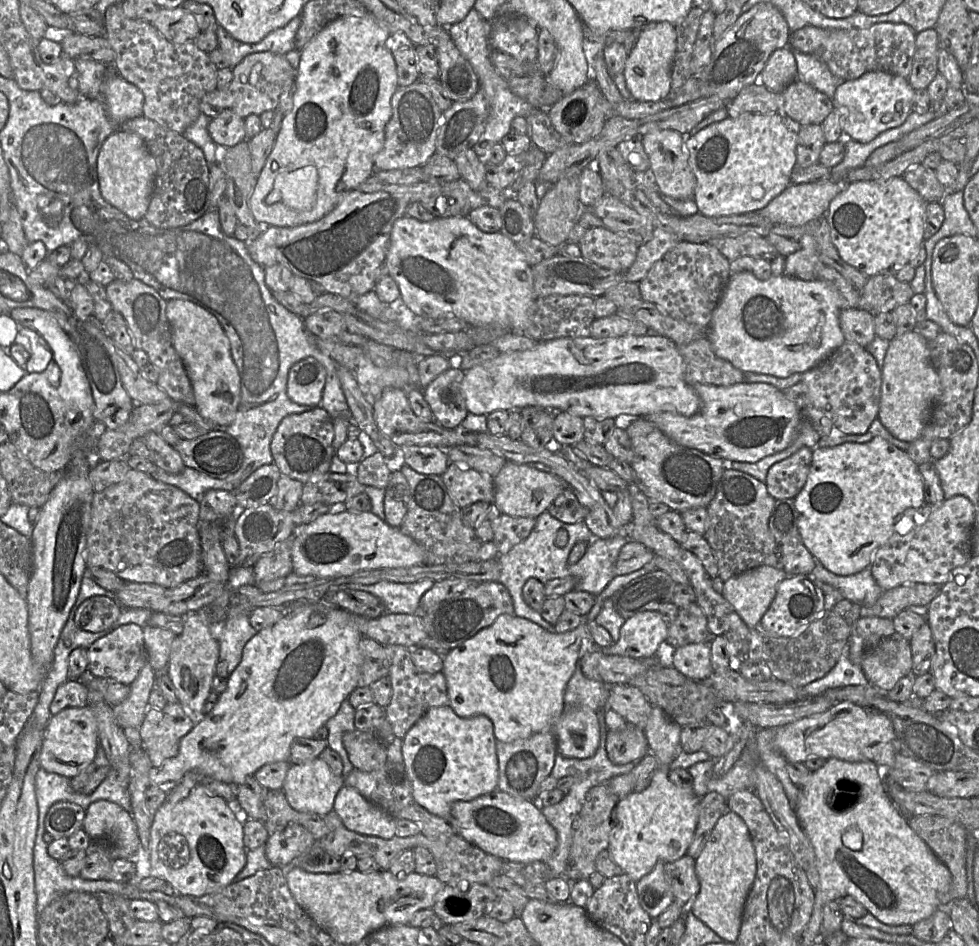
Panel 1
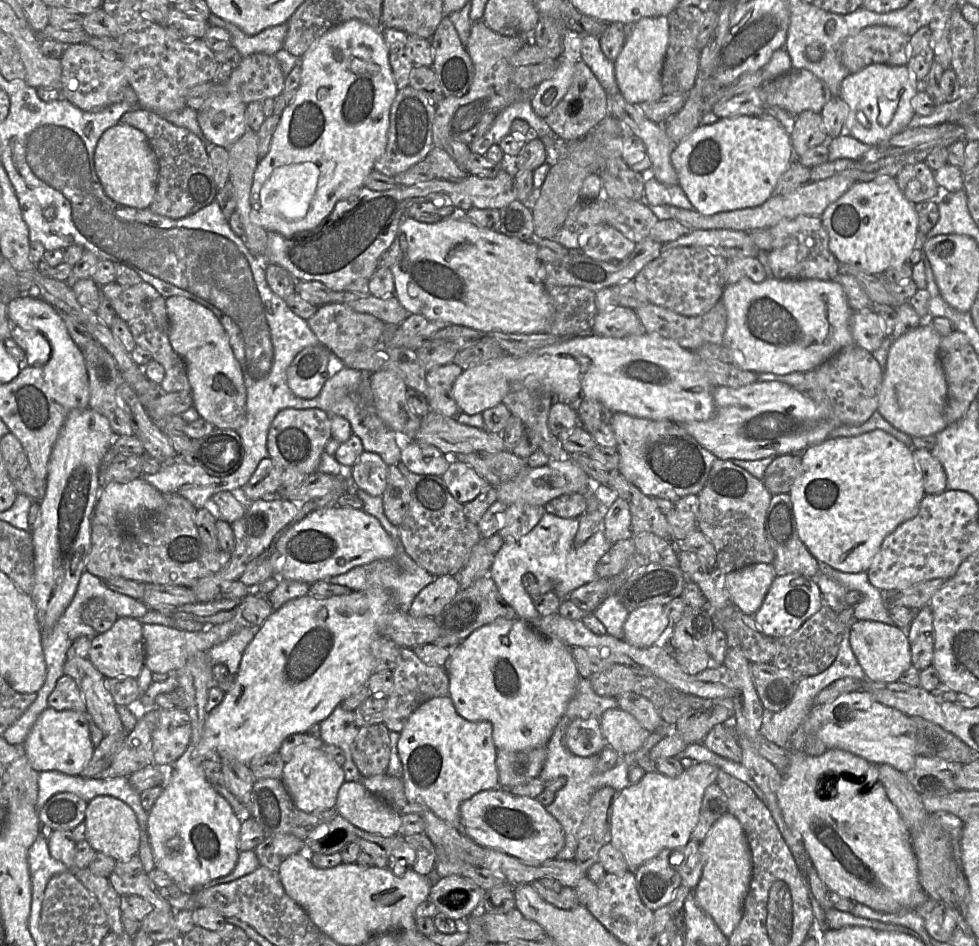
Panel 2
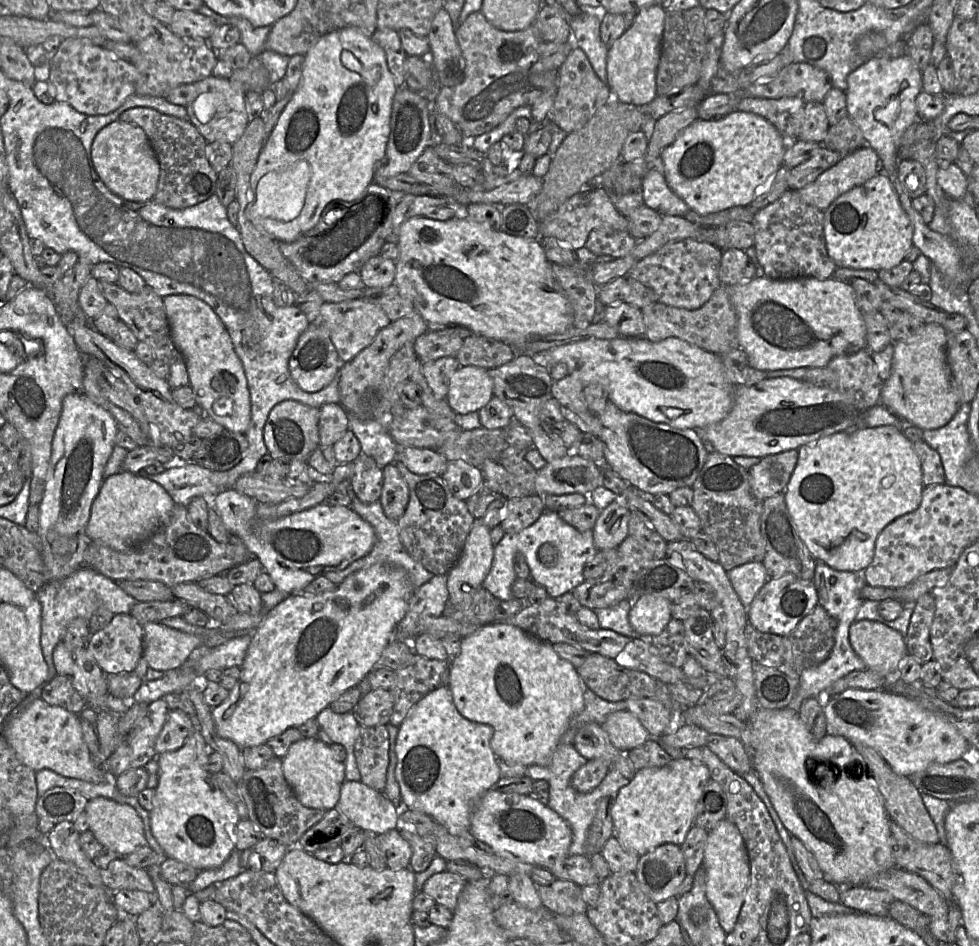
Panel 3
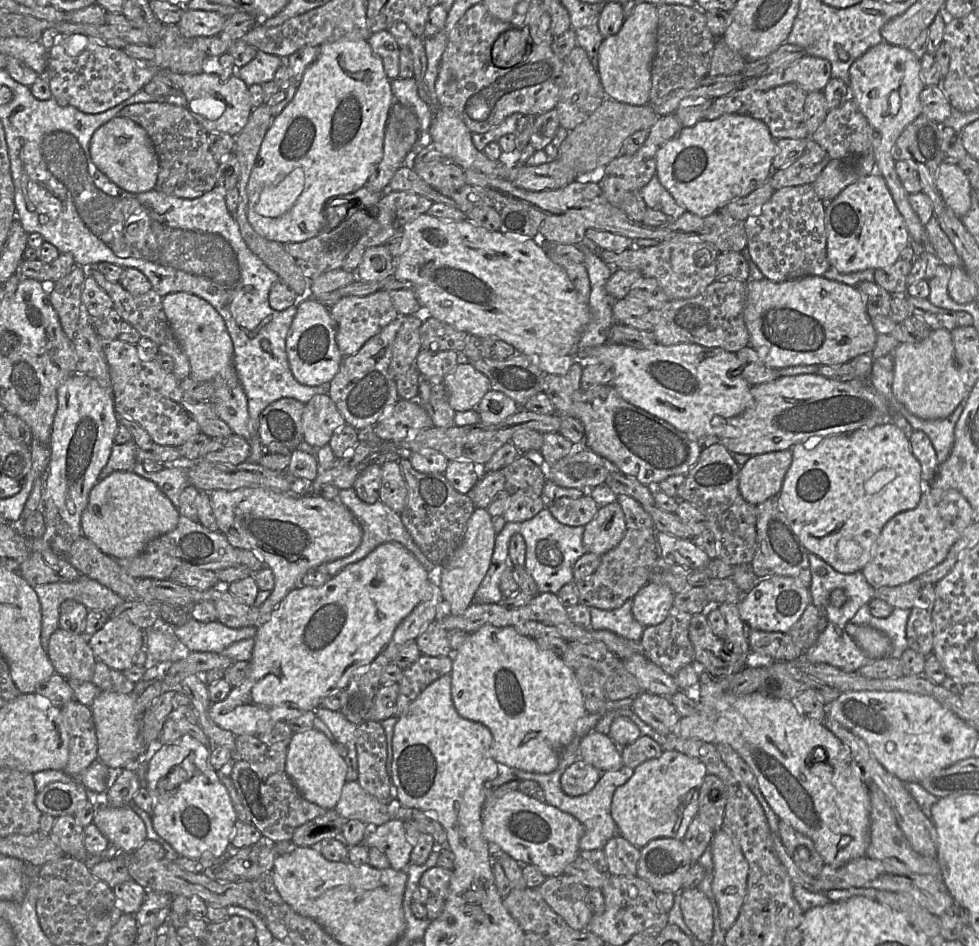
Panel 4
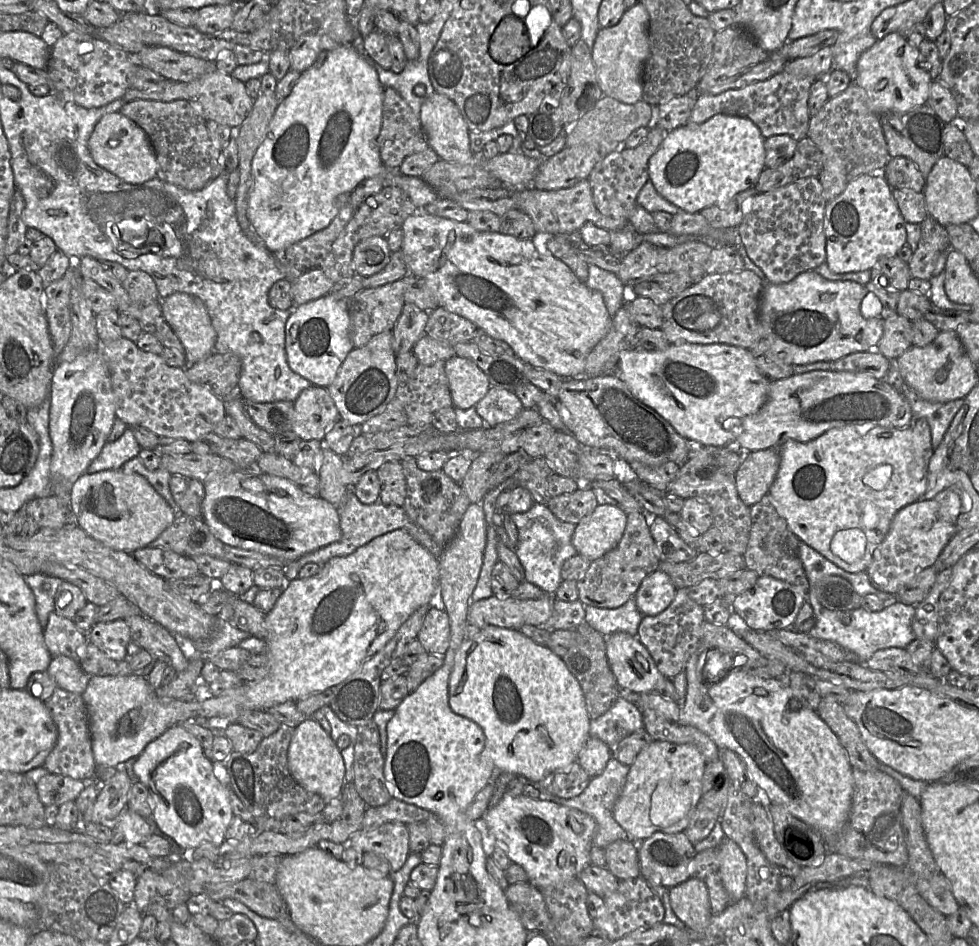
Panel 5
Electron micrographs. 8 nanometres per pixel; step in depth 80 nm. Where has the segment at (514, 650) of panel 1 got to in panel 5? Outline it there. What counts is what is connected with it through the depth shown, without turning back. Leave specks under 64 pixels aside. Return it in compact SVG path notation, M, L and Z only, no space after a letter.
M489 625L483 627L473 638L462 642L456 653L454 667L449 678L449 705L454 713L474 721L483 729L486 738L484 756L491 759L497 772L523 776L530 782L540 782L556 771L561 771L576 762L585 742L590 737L591 718L587 712L585 696L579 681L569 671L561 657L547 646L535 643L515 629Z

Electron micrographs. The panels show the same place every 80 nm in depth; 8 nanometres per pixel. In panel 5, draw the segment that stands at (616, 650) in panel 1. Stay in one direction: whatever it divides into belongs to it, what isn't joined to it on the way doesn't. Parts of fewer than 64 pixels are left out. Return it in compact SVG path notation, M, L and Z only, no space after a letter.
M657 569L642 581L635 595L637 608L643 616L658 615L672 603L676 590L670 576Z

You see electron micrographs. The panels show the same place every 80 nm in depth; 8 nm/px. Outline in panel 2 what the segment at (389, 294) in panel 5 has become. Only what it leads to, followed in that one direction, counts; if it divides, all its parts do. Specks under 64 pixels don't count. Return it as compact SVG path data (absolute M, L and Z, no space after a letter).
M337 303L319 306L307 323L320 344L329 349L341 361L351 351L360 347L369 347L381 341L386 328L386 324L375 316L357 312L348 306Z

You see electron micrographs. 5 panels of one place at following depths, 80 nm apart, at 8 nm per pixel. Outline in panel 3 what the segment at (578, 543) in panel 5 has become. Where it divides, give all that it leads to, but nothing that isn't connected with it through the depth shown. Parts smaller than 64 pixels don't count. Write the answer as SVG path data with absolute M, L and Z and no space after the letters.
M619 499L600 512L592 529L594 545L598 551L617 548L626 539L629 535L630 514Z

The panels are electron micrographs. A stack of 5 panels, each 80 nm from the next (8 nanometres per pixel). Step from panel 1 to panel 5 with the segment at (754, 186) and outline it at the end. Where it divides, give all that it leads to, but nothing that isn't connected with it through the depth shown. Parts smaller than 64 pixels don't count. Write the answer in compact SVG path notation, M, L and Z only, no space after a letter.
M716 114L702 124L686 124L672 131L649 159L649 180L657 192L687 213L729 203L735 196L757 183L765 166L765 138L748 118Z

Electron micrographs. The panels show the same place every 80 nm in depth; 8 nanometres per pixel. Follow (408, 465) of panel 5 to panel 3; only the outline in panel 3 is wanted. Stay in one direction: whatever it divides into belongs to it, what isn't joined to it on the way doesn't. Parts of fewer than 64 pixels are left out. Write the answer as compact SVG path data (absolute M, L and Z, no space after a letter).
M396 460L395 465L406 481L409 490L407 507L397 521L400 540L408 554L421 563L426 570L433 575L446 575L458 561L475 519L468 511L466 501L459 500L452 495L442 475L412 473L400 460Z

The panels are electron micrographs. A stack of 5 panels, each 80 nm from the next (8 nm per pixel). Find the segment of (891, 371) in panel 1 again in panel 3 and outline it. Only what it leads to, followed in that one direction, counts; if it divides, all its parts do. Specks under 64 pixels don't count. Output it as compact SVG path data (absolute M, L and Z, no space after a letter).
M928 323L913 336L893 343L891 374L883 383L881 403L922 430L945 426L962 405L946 359L947 331L942 325Z

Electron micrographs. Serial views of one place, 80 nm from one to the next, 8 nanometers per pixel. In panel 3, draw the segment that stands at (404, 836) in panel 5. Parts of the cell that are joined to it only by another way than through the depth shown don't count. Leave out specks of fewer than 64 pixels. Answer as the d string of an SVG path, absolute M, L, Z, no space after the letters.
M398 828L379 834L378 845L385 854L388 868L399 871L410 867L412 848Z

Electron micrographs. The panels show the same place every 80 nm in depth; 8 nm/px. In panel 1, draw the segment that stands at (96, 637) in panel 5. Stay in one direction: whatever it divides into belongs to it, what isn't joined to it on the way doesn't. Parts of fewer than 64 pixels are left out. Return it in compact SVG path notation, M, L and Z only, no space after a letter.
M135 623L121 625L96 640L88 649L88 670L95 677L113 678L131 685L147 663L143 629Z

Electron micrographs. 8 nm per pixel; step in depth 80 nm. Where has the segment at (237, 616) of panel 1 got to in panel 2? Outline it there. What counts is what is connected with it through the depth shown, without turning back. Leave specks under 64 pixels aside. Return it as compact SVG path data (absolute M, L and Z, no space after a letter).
M245 626L228 637L225 641L214 645L206 651L210 663L224 664L229 674L237 674L243 652L252 641L259 628Z

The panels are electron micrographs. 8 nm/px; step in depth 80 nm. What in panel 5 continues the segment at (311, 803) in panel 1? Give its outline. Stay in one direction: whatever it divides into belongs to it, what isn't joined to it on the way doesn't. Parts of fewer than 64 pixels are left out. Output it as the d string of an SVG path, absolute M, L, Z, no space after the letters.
M313 717L307 718L295 728L288 748L287 761L291 775L305 790L318 794L326 804L340 797L345 784L343 757L336 742Z

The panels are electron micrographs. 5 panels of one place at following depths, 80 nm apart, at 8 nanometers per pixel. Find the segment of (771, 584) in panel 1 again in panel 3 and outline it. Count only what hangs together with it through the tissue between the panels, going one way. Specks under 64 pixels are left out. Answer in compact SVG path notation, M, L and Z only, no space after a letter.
M749 562L728 571L728 578L743 606L748 608L753 599L771 579L762 562Z

